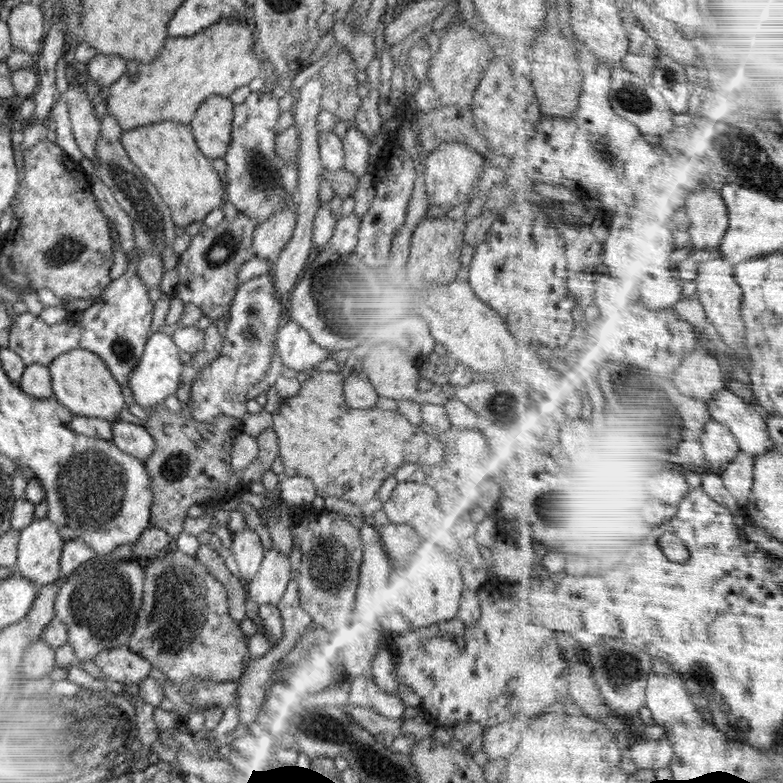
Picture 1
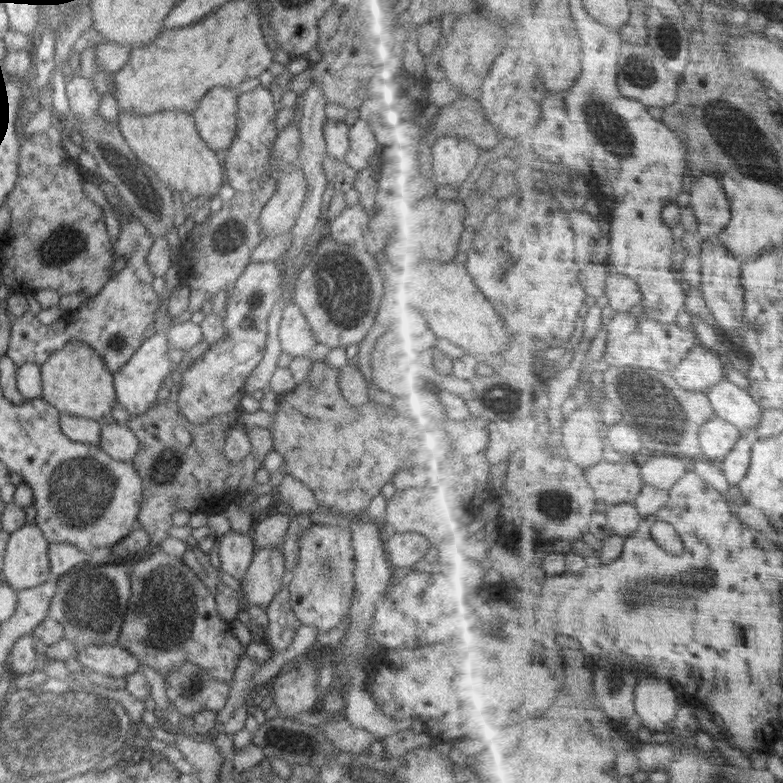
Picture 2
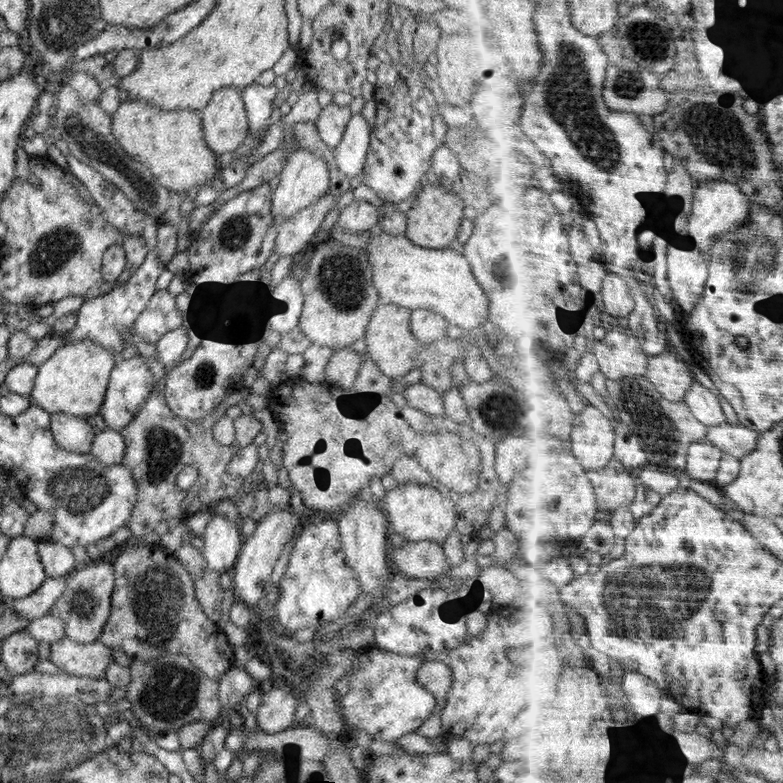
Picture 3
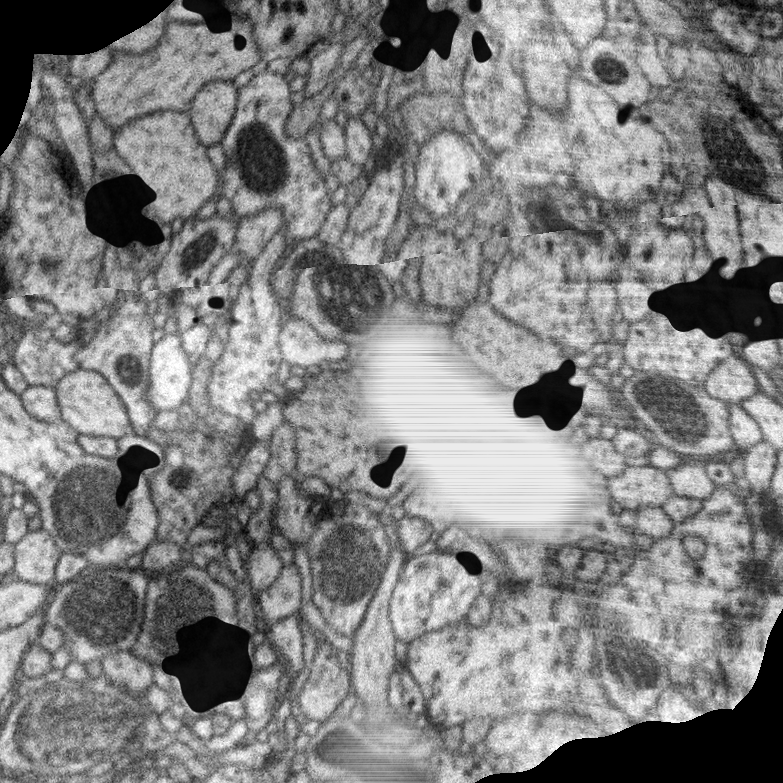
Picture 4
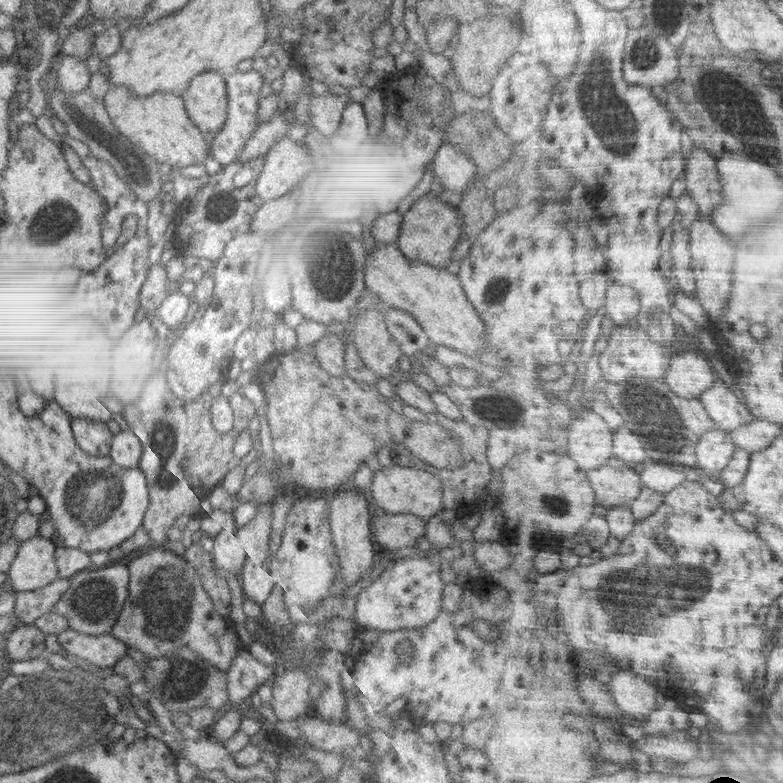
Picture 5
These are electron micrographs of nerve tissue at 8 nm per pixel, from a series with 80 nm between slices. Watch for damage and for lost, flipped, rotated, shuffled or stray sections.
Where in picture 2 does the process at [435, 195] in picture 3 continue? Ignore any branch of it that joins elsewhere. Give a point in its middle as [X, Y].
[436, 224]

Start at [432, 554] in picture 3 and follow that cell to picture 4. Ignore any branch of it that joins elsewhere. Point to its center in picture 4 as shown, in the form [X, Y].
[413, 534]

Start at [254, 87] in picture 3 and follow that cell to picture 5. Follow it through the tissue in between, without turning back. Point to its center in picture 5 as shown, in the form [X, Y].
[227, 148]

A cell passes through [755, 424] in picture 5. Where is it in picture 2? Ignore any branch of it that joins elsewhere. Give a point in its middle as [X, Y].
[774, 422]

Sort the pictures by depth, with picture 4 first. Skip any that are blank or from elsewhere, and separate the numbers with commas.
4, 1, 2, 5, 3

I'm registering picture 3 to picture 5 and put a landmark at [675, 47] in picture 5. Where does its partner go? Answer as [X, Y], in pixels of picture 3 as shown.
[662, 81]

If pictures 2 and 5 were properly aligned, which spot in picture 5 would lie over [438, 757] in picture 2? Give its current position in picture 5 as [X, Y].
[416, 742]

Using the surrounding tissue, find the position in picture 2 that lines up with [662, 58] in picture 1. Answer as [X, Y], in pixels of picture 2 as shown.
[662, 26]

